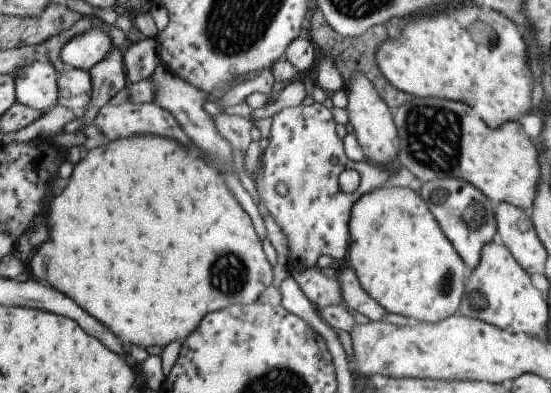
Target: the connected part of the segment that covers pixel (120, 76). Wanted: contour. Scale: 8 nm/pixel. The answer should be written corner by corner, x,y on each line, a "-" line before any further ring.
116,47
107,59
89,70
93,78
93,97
86,110
80,113
86,123
94,123
100,109
128,88
130,82
125,73
124,57
125,53

